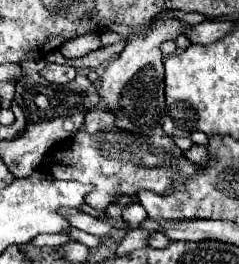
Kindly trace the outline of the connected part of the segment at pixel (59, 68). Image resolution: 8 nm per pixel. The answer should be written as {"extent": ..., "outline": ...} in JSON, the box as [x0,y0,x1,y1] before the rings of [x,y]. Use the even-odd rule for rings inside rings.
{"extent":[40,63,77,85],"outline":[[[48,63],[48,65],[40,71],[40,75],[42,75],[46,81],[50,81],[52,85],[64,85],[64,83],[69,83],[76,77],[77,71],[70,65]]]}

